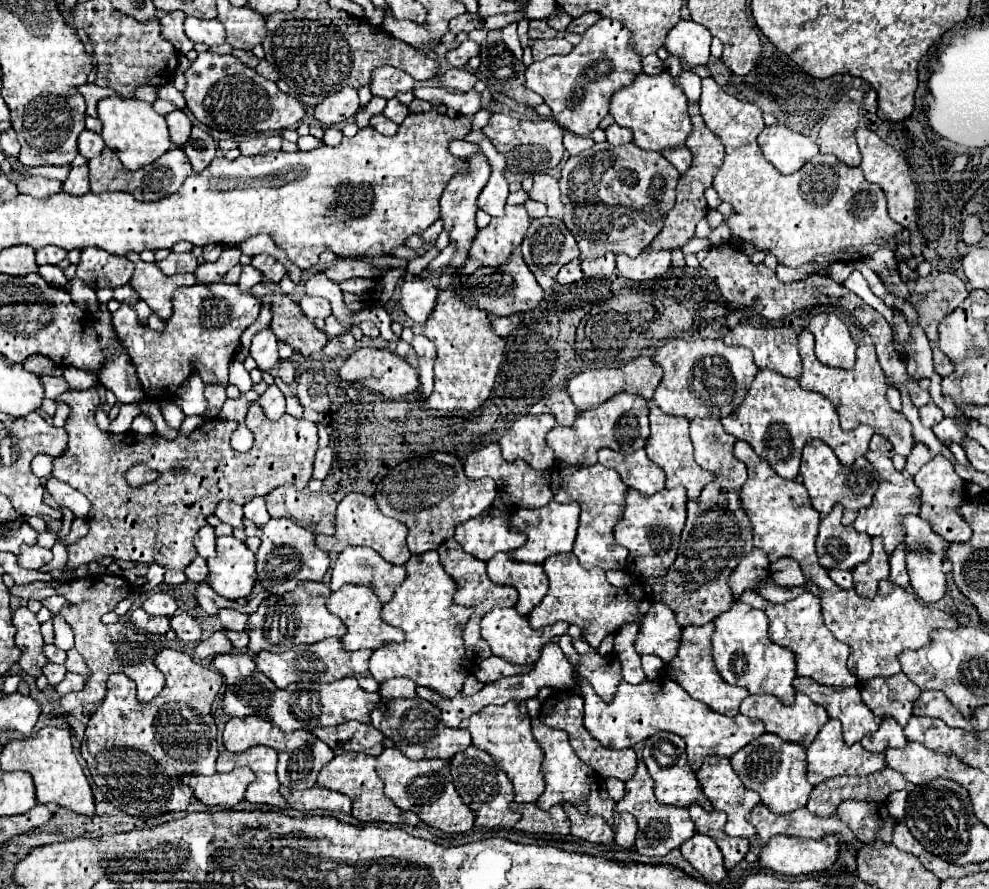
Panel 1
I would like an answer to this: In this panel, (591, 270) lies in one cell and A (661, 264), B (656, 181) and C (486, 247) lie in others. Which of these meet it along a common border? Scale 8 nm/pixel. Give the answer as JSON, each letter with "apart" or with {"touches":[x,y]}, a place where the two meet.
{"A":{"touches":[616,262]},"B":{"touches":[599,256]},"C":"apart"}

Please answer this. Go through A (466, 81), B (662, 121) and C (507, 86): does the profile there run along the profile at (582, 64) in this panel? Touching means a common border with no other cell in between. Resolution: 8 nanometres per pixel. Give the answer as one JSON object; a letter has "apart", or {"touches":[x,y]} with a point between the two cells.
{"A":"apart","B":{"touches":[621,89]},"C":{"touches":[530,89]}}

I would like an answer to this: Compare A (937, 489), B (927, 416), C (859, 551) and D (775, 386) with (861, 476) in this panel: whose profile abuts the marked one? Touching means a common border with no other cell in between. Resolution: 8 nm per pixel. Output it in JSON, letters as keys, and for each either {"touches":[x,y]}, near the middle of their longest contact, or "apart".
{"A":"apart","B":"apart","C":{"touches":[844,523]},"D":{"touches":[830,448]}}

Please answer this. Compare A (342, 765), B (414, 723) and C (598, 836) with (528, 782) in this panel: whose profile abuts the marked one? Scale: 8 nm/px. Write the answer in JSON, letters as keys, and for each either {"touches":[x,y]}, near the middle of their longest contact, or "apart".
{"A":"apart","B":{"touches":[469,733]},"C":"apart"}

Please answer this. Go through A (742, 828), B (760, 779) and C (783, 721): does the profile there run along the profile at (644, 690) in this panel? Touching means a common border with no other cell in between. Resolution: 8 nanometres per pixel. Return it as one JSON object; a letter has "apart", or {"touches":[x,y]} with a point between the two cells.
{"A":{"touches":[712,755]},"B":{"touches":[747,743]},"C":{"touches":[754,717]}}

